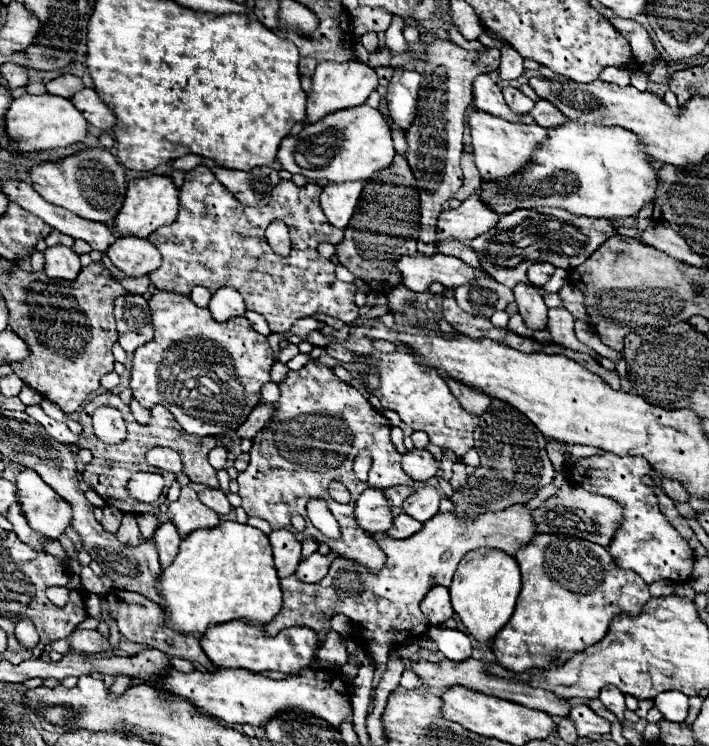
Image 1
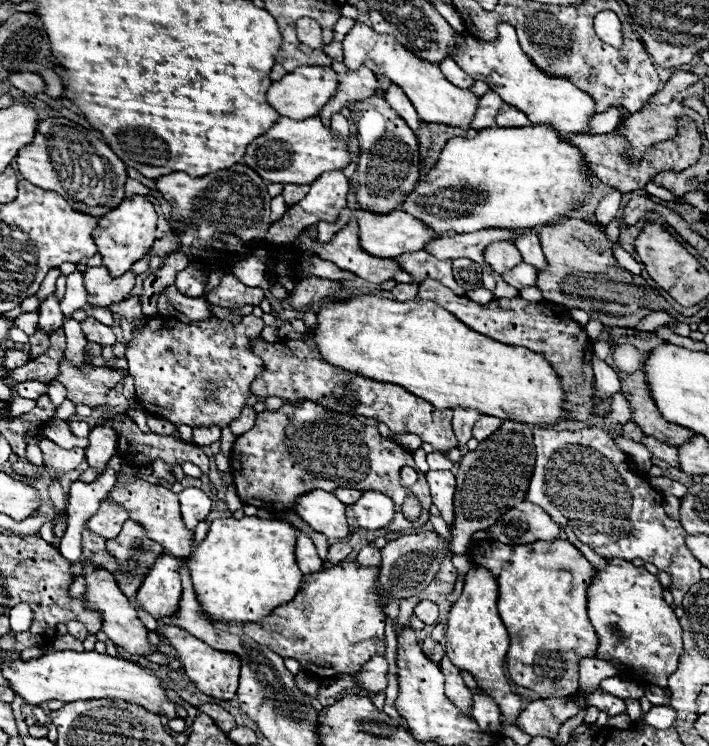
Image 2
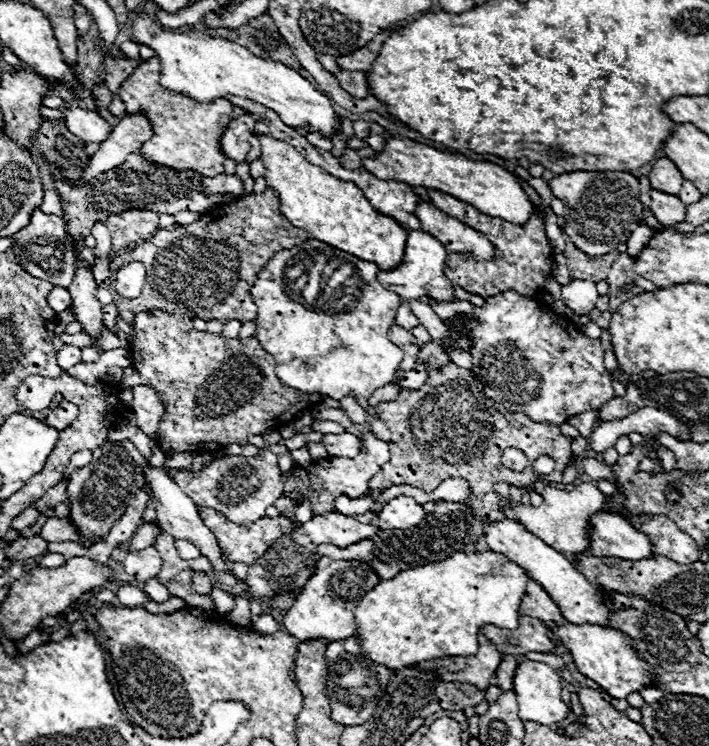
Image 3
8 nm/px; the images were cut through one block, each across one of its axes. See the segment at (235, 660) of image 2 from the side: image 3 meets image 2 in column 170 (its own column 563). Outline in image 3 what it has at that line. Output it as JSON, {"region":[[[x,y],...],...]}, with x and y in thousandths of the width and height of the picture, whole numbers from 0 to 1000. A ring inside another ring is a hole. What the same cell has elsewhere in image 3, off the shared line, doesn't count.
{"region":[[[798,836],[798,839],[779,839],[776,847],[781,855],[801,869],[807,887],[818,903],[838,912],[849,925],[855,925],[863,936],[880,938],[889,928],[903,928],[906,922],[920,917],[922,901],[917,893],[903,882],[903,877],[891,869],[889,853],[877,850],[874,845],[843,839],[843,836]]]}

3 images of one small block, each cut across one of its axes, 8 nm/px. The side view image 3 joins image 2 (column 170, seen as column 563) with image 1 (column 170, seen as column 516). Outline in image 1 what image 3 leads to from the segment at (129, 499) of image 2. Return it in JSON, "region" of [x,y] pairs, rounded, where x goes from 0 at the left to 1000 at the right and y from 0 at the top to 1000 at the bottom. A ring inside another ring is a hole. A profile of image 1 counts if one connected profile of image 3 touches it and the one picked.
{"region":[[[257,651],[254,668],[237,676],[237,694],[240,700],[245,700],[257,721],[262,721],[279,708],[302,708],[310,702],[307,689],[285,678],[285,673],[279,673],[279,665],[268,651]]]}

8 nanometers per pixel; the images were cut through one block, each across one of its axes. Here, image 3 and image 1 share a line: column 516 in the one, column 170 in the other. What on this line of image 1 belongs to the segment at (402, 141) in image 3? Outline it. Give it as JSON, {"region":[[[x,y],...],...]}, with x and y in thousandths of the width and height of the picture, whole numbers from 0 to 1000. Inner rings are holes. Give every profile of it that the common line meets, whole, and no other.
{"region":[[[231,236],[192,239],[181,244],[178,268],[172,273],[169,287],[161,292],[161,306],[172,316],[209,319],[226,303],[243,300],[248,295],[248,287],[251,287],[251,255],[245,252],[240,239],[231,239]]]}

